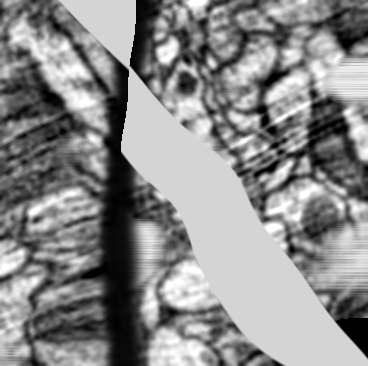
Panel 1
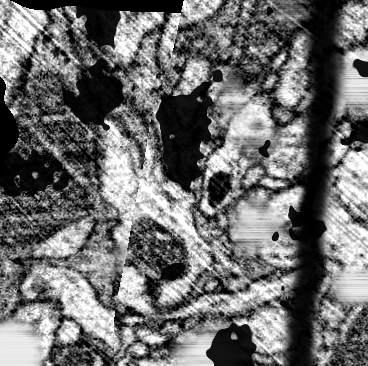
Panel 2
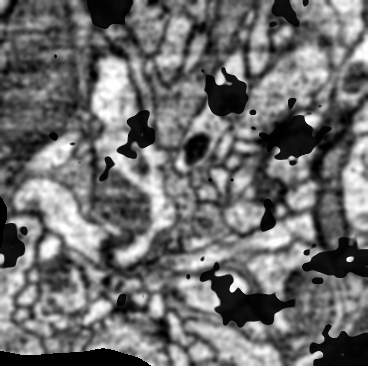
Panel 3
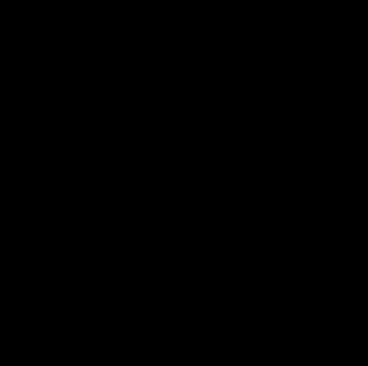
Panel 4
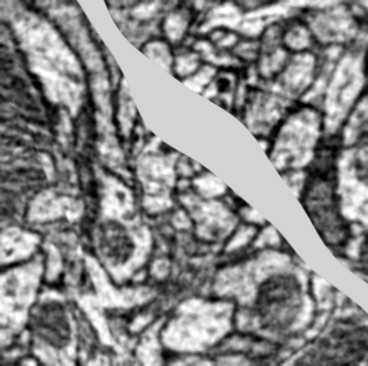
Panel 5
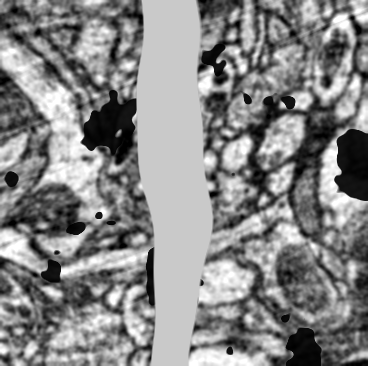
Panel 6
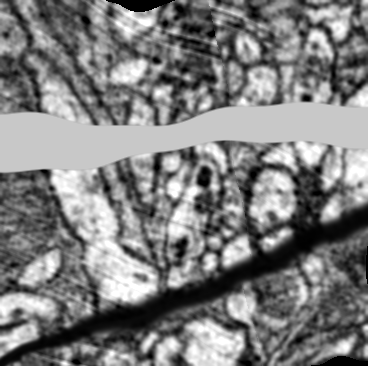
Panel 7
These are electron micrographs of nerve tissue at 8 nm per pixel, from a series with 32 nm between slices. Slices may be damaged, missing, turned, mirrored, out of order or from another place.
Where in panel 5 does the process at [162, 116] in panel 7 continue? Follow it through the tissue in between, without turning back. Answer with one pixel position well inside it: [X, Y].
[176, 28]

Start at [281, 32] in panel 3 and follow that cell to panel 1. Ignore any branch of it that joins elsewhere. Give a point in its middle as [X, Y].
[251, 22]

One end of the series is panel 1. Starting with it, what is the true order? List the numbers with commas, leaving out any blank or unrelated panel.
1, 5, 7, 6, 2, 3

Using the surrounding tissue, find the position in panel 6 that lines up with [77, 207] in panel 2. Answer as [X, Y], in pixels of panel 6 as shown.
[14, 123]

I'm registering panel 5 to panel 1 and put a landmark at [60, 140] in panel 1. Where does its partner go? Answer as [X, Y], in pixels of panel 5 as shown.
[38, 111]

